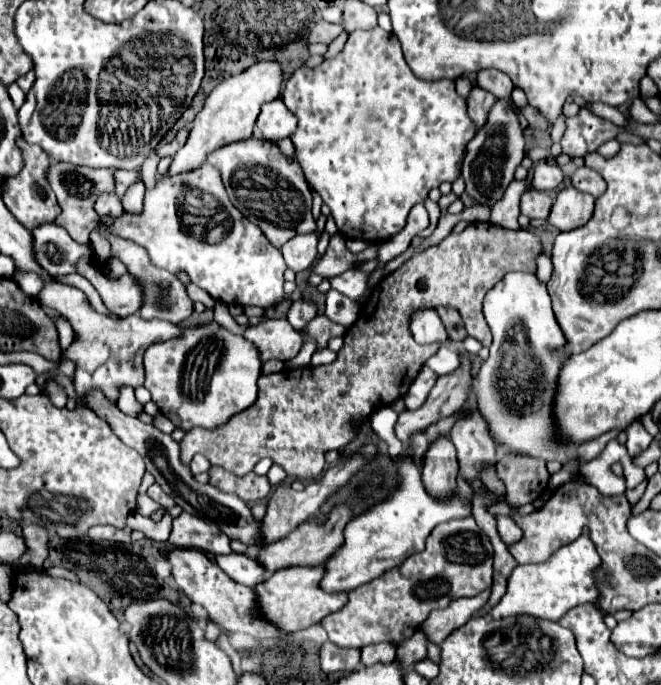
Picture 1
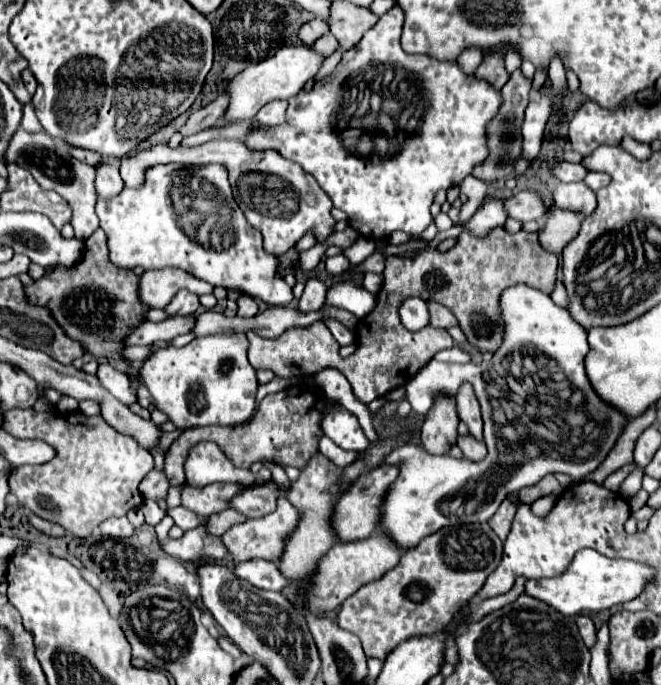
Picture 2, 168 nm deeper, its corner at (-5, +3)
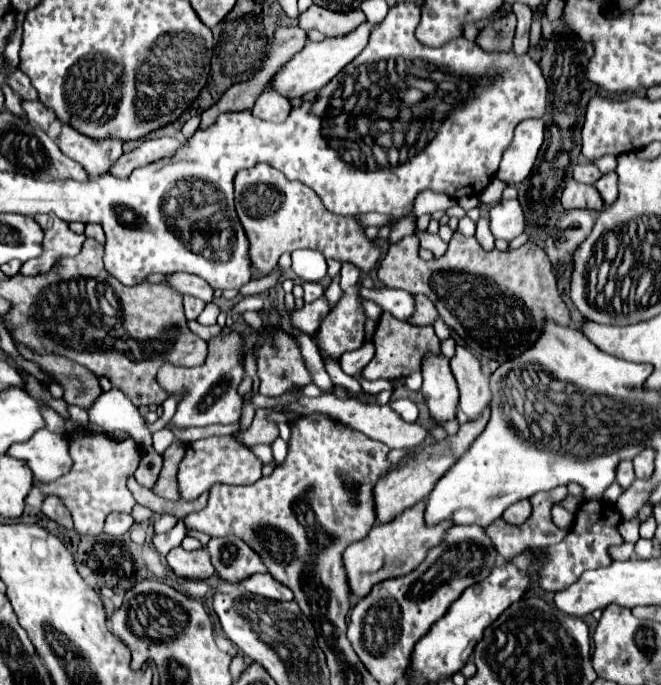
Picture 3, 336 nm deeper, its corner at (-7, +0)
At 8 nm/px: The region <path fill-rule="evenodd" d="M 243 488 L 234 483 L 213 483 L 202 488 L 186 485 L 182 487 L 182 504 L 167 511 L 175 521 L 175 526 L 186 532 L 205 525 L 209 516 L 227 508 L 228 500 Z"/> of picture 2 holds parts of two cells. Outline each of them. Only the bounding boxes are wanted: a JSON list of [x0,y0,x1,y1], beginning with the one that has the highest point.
[[182,483,243,516],[167,506,209,532]]

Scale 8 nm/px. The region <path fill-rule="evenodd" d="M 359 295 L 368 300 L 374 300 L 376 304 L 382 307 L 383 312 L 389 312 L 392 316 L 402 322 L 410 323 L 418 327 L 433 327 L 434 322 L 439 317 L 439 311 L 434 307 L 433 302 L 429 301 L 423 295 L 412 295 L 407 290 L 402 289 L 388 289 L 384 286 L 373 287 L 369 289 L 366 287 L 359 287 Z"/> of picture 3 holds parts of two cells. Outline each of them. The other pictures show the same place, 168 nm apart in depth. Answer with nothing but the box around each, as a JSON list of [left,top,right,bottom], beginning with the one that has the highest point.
[[359,286,415,323],[409,295,439,327]]

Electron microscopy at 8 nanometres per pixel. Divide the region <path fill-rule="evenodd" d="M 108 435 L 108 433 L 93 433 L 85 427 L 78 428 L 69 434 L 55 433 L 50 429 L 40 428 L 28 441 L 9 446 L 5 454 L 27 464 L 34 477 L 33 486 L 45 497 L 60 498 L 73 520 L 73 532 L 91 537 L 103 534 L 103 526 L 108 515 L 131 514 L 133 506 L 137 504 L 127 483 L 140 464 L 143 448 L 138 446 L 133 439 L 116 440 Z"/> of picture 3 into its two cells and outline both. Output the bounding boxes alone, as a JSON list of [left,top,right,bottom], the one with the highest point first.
[[33,427,143,537],[5,428,73,482]]

